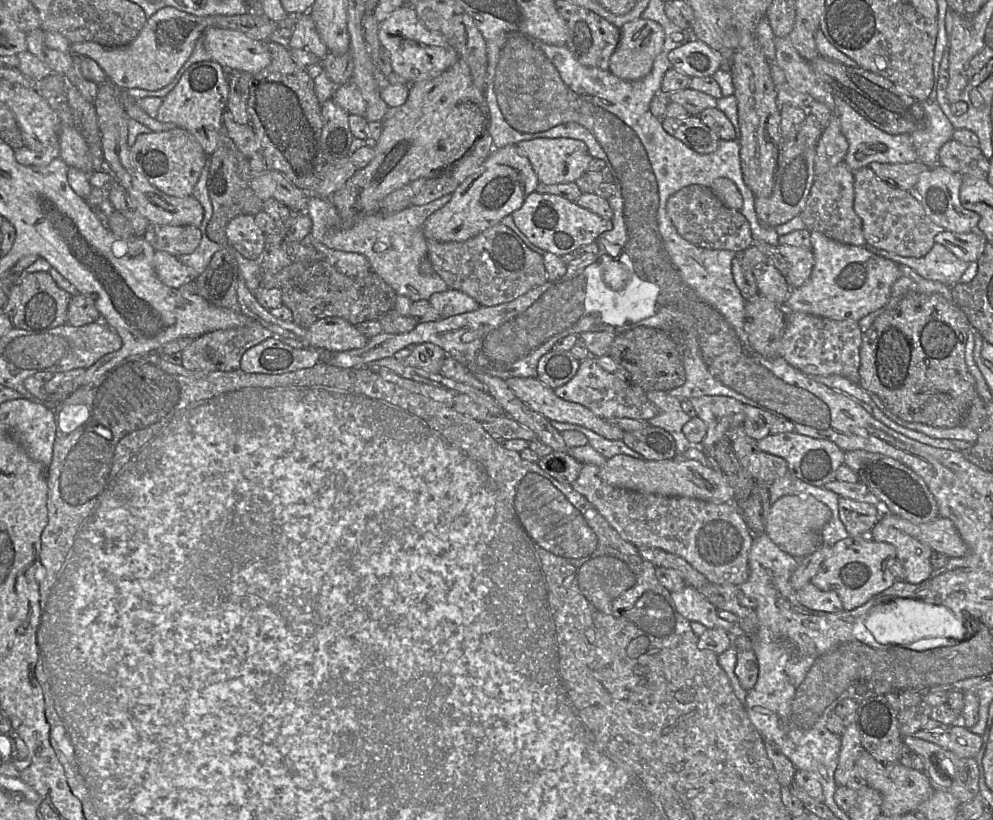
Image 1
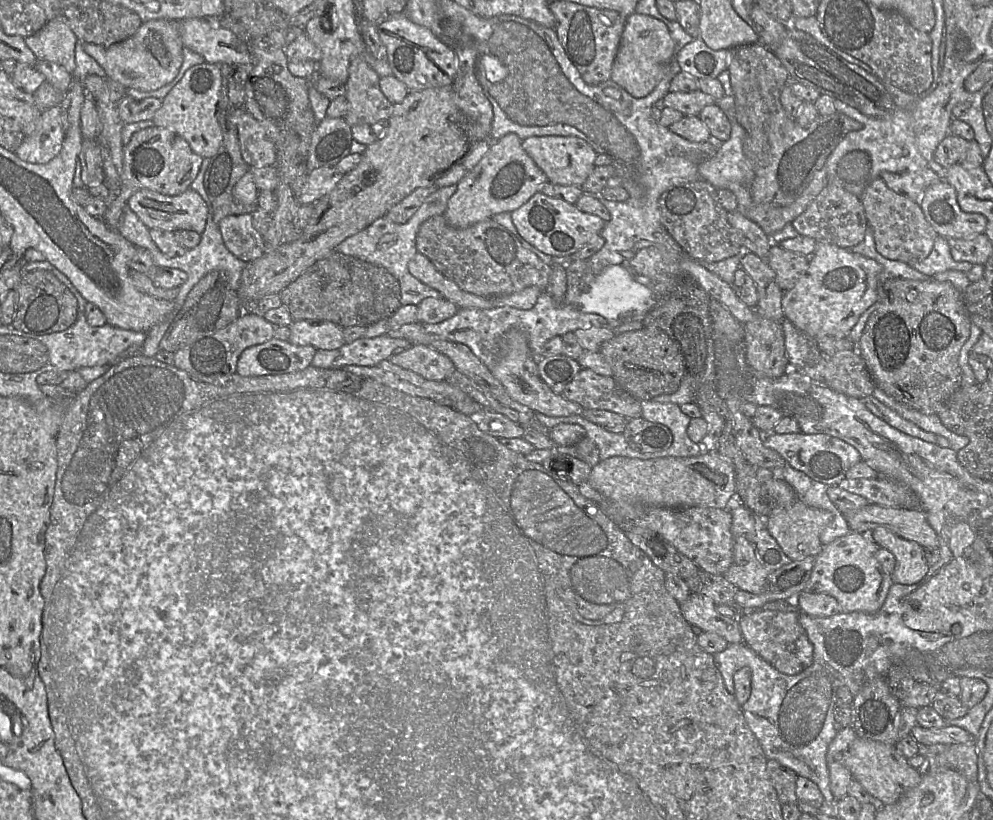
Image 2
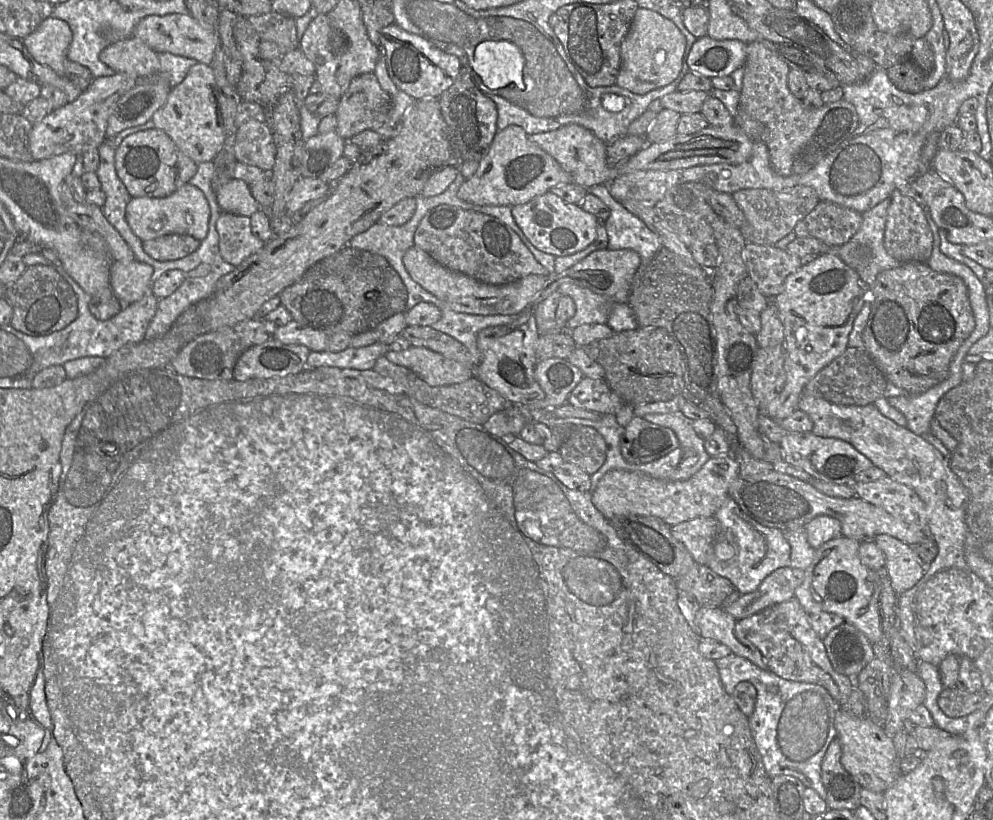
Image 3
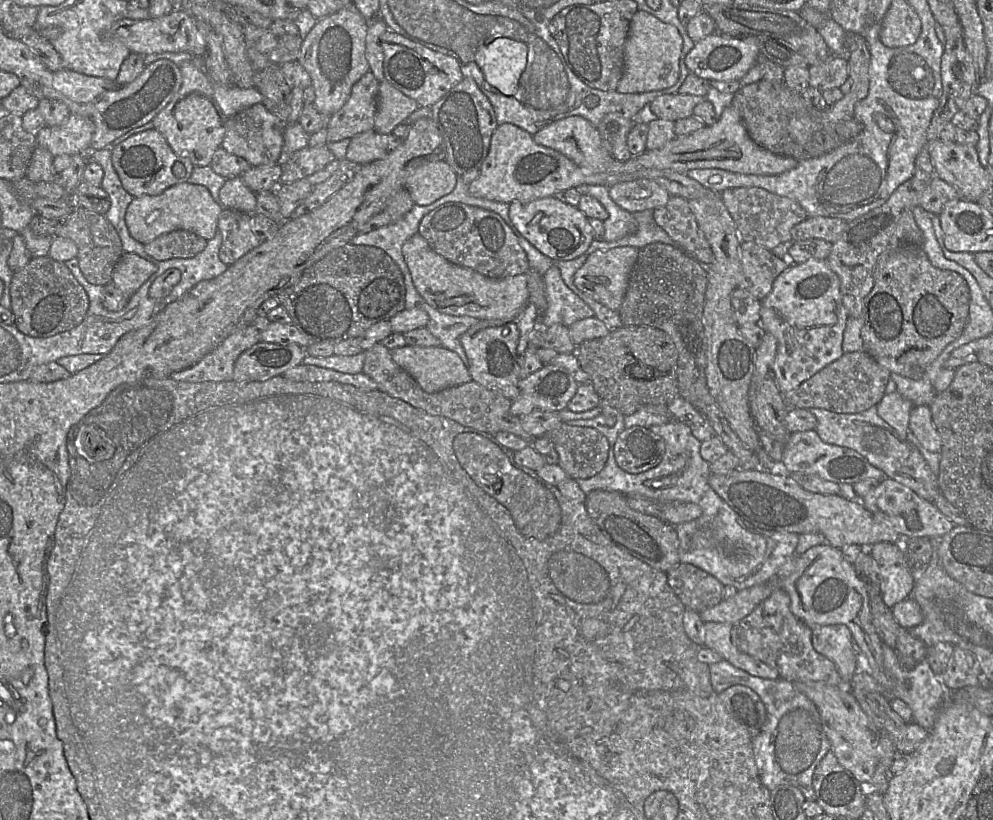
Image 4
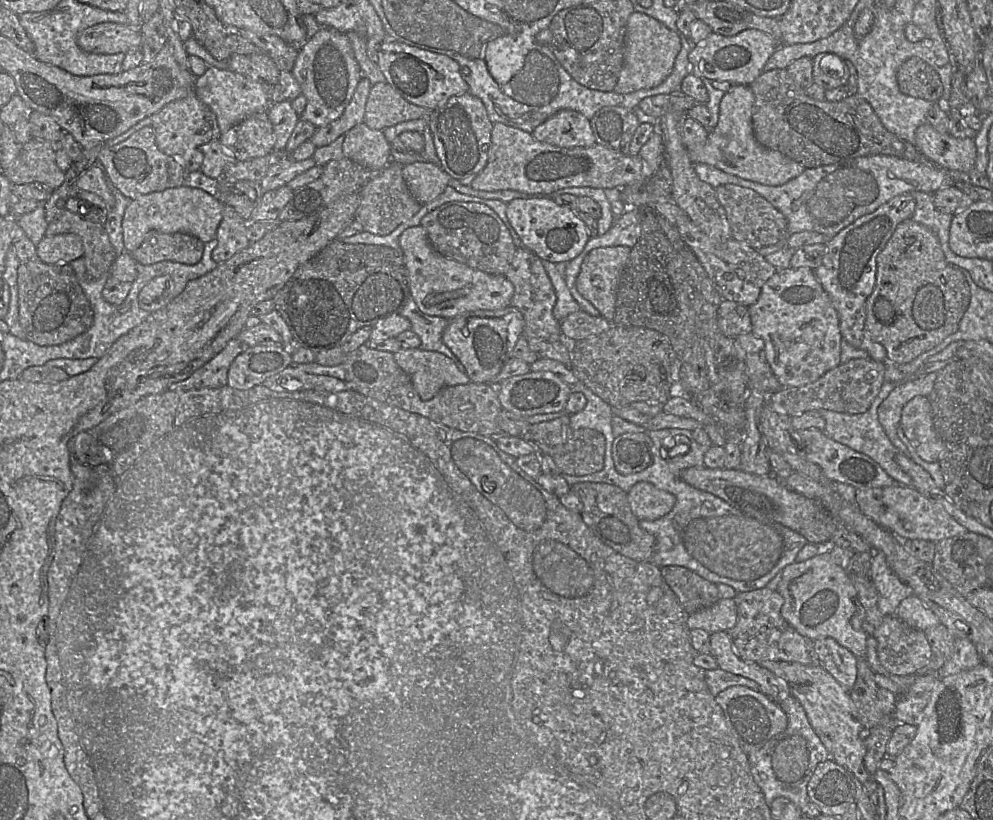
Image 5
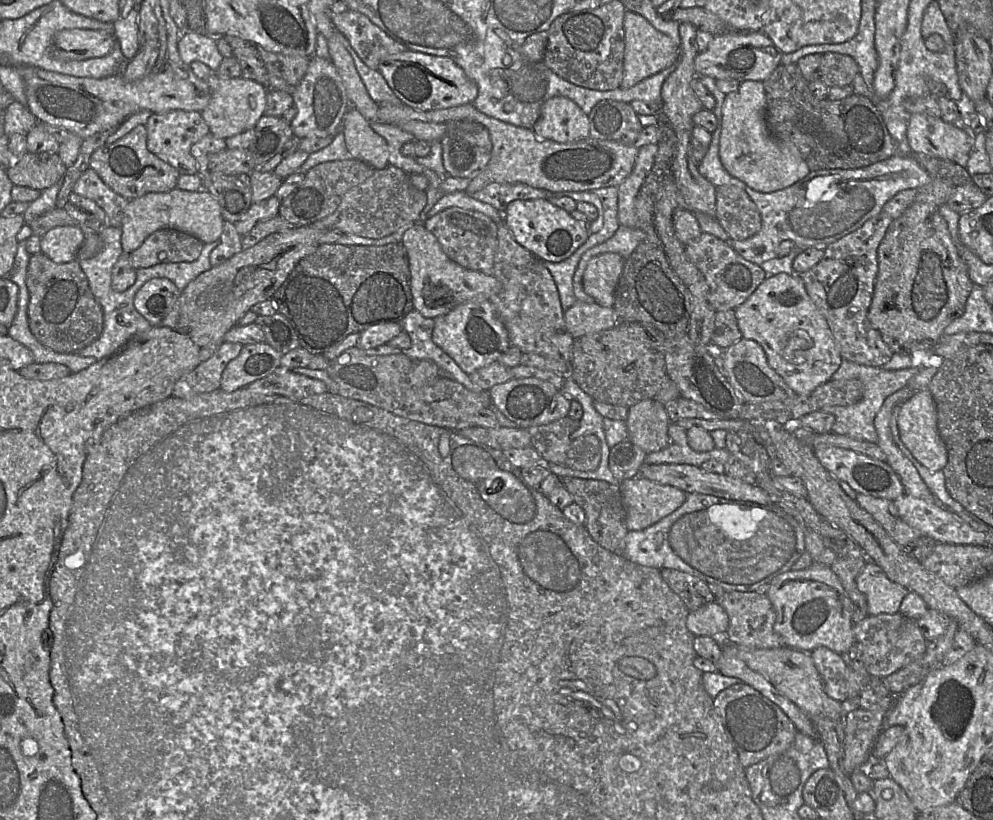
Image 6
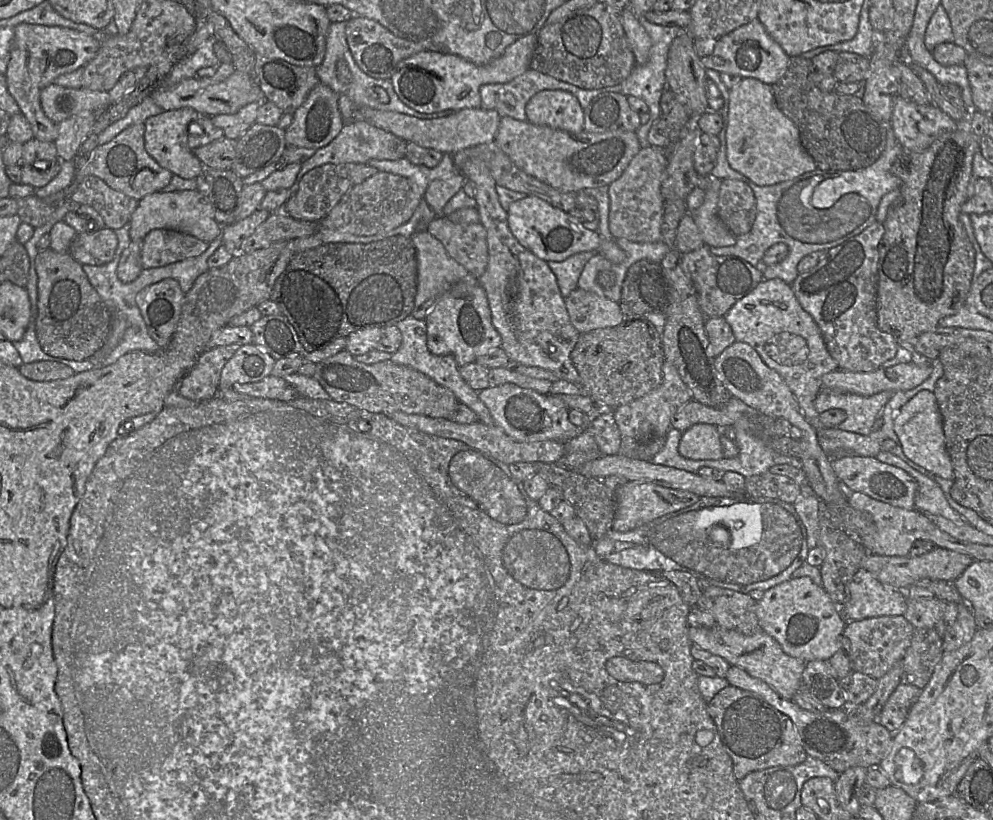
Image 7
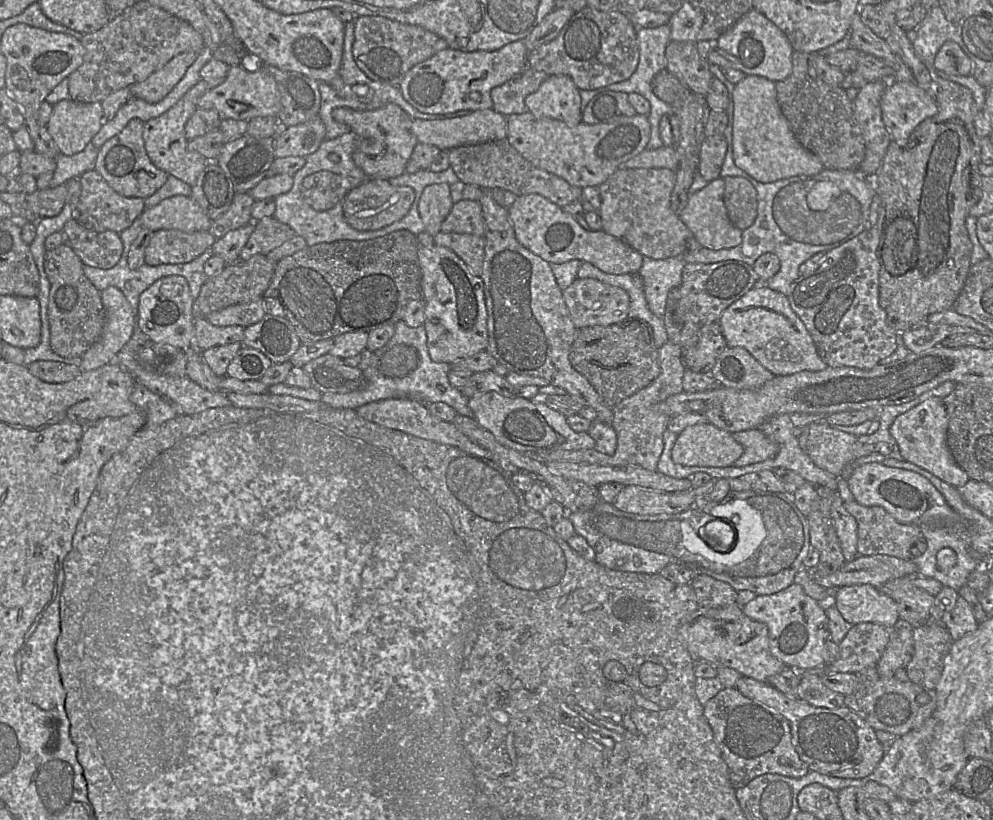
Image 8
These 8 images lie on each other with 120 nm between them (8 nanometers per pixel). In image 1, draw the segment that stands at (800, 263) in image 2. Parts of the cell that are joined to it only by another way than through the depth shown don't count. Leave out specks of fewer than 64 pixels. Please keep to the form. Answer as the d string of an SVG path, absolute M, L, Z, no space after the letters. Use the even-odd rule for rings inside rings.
M780 245L777 249L788 263L785 279L791 289L802 286L808 281L814 266L814 255L811 248Z

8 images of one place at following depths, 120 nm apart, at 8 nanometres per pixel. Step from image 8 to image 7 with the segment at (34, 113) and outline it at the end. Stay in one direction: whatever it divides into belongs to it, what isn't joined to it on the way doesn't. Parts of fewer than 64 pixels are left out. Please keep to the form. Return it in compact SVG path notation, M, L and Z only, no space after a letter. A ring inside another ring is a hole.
M21 23L15 27L11 59L5 73L7 88L29 122L34 138L55 142L57 124L48 119L41 107L41 91L65 73L84 67L98 53L101 39L81 31L59 26Z

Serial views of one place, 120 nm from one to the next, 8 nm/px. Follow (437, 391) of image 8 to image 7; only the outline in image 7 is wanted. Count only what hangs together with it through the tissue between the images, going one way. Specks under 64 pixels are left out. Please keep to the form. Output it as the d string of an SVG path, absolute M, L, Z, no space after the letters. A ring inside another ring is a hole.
M410 314L396 324L402 334L402 343L399 349L392 354L390 360L395 364L411 367L434 380L439 385L451 390L460 403L471 408L480 422L486 425L495 425L490 411L480 400L479 394L471 388L460 374L460 367L452 355L435 355L427 346L427 324L425 319L416 319Z

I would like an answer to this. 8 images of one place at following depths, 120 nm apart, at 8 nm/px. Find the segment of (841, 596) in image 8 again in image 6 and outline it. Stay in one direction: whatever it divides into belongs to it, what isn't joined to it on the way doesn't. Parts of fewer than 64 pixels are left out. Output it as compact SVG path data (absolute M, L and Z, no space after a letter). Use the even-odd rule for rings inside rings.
M867 560L856 579L858 589L866 596L868 616L895 614L909 590L891 581L883 569Z

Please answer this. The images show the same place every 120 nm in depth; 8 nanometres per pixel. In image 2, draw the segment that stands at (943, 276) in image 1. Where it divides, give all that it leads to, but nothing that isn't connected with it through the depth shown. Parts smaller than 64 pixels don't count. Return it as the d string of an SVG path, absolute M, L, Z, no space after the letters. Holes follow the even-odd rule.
M940 235L936 238L933 249L925 260L907 264L928 277L948 270L961 271L966 274L973 267L970 262L955 261L950 253L947 239Z

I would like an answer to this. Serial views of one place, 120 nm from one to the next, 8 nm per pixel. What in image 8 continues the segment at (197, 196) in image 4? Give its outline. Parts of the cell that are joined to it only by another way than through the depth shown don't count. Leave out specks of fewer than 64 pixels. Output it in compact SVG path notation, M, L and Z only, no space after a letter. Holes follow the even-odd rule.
M176 195L156 206L146 208L140 215L141 227L155 232L178 229L187 233L209 231L212 220L191 196Z

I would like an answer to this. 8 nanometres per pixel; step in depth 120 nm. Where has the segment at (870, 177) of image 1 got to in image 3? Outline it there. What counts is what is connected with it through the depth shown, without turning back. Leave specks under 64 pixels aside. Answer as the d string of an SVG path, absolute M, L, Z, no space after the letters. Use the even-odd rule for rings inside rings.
M895 190L890 196L884 232L884 247L887 253L900 261L927 263L933 247L933 234L926 217L926 209L916 201Z

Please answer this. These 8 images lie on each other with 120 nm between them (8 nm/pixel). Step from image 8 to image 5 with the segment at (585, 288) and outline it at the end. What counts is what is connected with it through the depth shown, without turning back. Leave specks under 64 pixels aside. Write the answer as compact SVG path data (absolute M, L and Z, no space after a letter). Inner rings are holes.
M582 309L561 321L562 336L568 343L599 335L611 327L612 323L603 316L593 316Z

